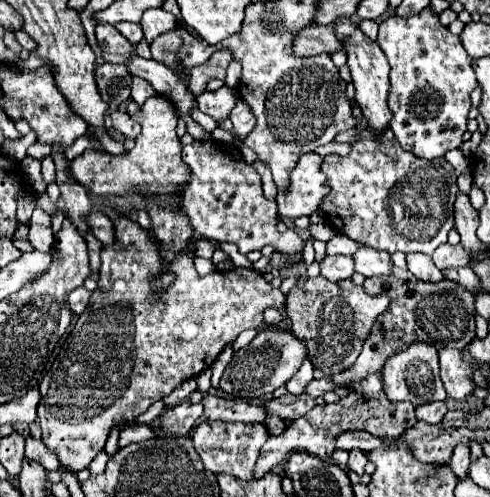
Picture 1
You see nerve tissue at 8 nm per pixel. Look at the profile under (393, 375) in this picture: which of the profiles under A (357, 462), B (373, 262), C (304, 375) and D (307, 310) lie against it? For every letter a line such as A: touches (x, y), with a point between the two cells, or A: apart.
A: apart
B: apart
C: apart
D: apart

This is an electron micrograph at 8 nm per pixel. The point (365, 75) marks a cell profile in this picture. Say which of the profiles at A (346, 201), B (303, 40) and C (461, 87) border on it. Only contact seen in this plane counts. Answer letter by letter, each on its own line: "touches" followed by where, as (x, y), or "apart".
A: touches (371, 130)
B: touches (338, 36)
C: touches (389, 80)

